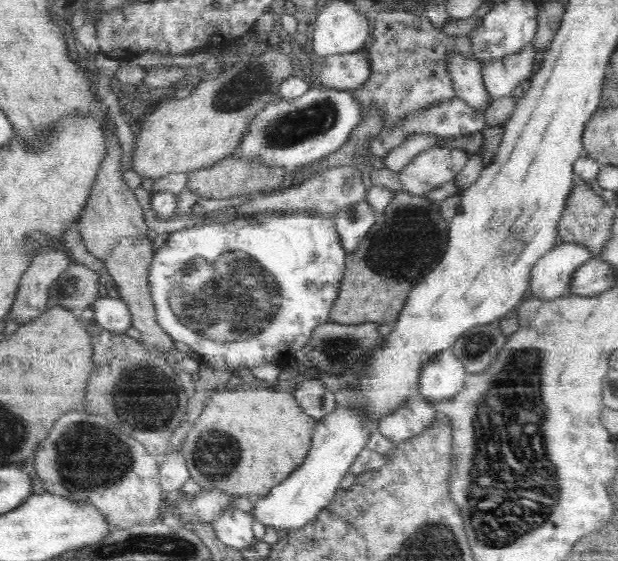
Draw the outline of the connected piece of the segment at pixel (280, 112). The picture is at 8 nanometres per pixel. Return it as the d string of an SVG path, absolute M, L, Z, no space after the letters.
M312 86L302 96L292 100L281 99L278 102L266 104L262 108L262 112L252 120L232 155L240 157L244 161L260 161L260 165L270 168L284 167L284 170L289 172L296 167L316 162L337 151L350 138L350 134L356 126L361 124L363 114L362 105L356 101L352 91Z

